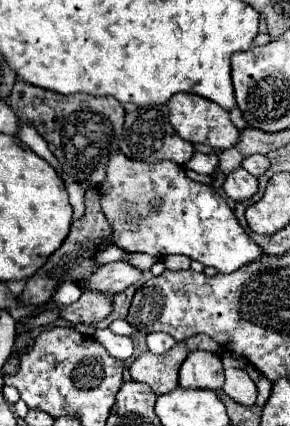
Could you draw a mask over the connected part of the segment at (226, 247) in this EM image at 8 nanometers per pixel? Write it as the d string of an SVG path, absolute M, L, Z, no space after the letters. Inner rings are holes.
M116 152L106 172L104 186L100 184L102 208L114 224L116 246L152 256L184 254L222 274L236 272L264 254L238 224L226 200L208 184L190 180L182 166L172 162L138 162Z

